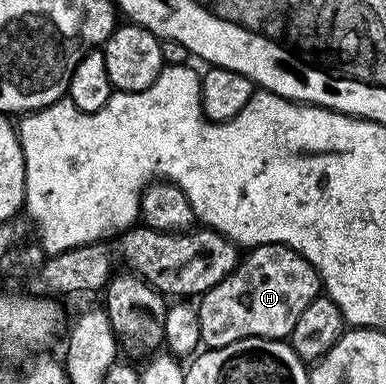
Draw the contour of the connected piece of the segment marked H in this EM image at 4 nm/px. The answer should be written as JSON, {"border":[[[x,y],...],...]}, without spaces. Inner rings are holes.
{"border":[[[257,244],[249,252],[252,253],[249,256],[247,253],[227,278],[199,297],[200,343],[205,349],[230,346],[230,342],[238,342],[242,338],[284,340],[291,337],[294,322],[298,322],[302,310],[306,310],[306,306],[310,306],[310,302],[314,302],[314,298],[321,295],[320,275],[316,273],[314,265],[302,258],[302,254],[281,244]]]}

